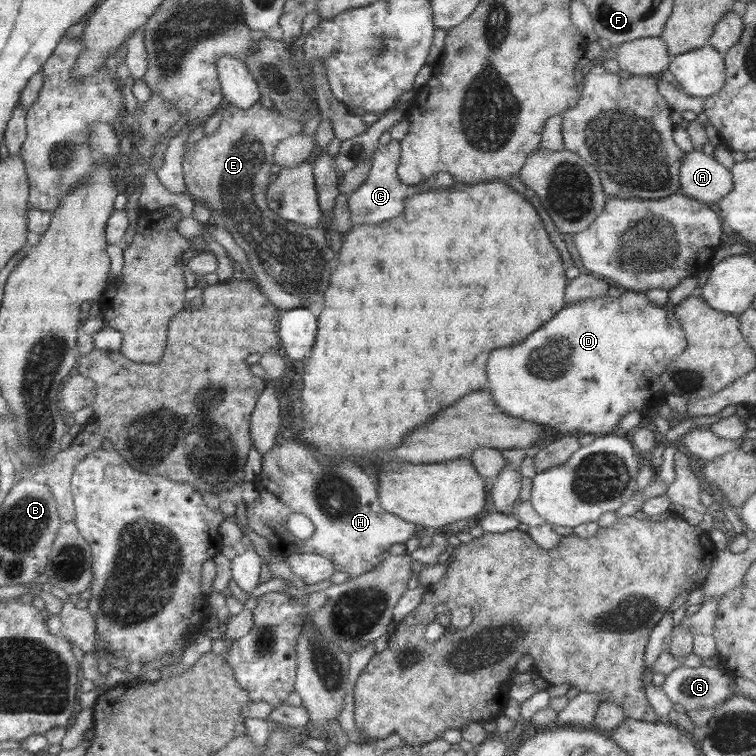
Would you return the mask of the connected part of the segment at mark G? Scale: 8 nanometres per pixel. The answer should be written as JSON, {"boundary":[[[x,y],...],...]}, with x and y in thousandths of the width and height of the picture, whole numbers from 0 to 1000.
{"boundary":[[[901,880],[881,893],[873,909],[890,931],[899,931],[909,944],[926,937],[950,935],[970,921],[964,898],[956,881]]]}

